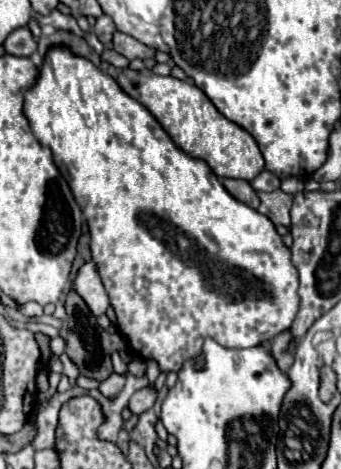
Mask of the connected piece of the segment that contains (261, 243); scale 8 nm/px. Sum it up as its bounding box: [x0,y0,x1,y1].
[25,47,301,373]

